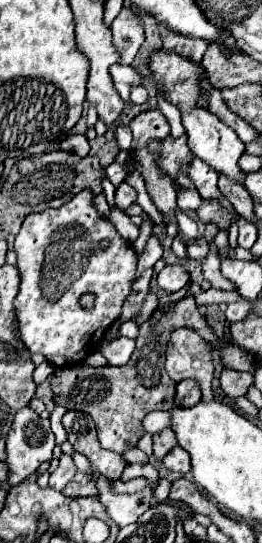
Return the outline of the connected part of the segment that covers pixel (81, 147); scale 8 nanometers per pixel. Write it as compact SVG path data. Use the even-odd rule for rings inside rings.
M68 135L62 143L60 143L60 147L64 149L64 151L68 151L68 153L74 153L74 155L78 155L78 157L86 157L88 155L88 151L90 151L90 145L88 145L88 139L86 139L86 135Z

